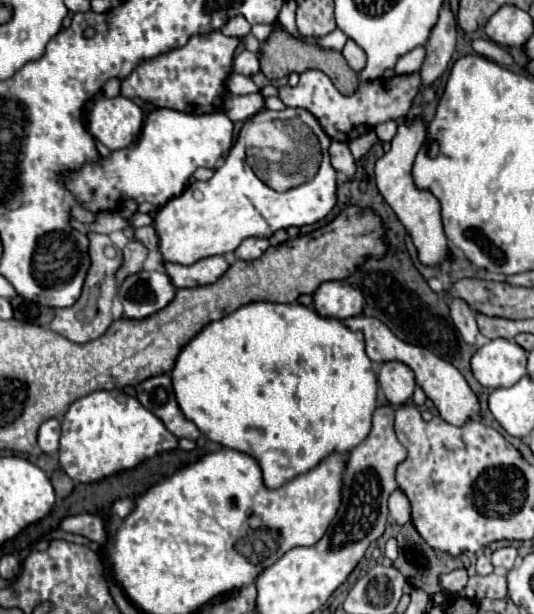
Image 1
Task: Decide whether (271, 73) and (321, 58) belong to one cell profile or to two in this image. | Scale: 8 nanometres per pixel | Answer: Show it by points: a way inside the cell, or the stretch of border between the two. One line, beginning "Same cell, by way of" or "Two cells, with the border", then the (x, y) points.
Same cell, by way of (293, 50)

